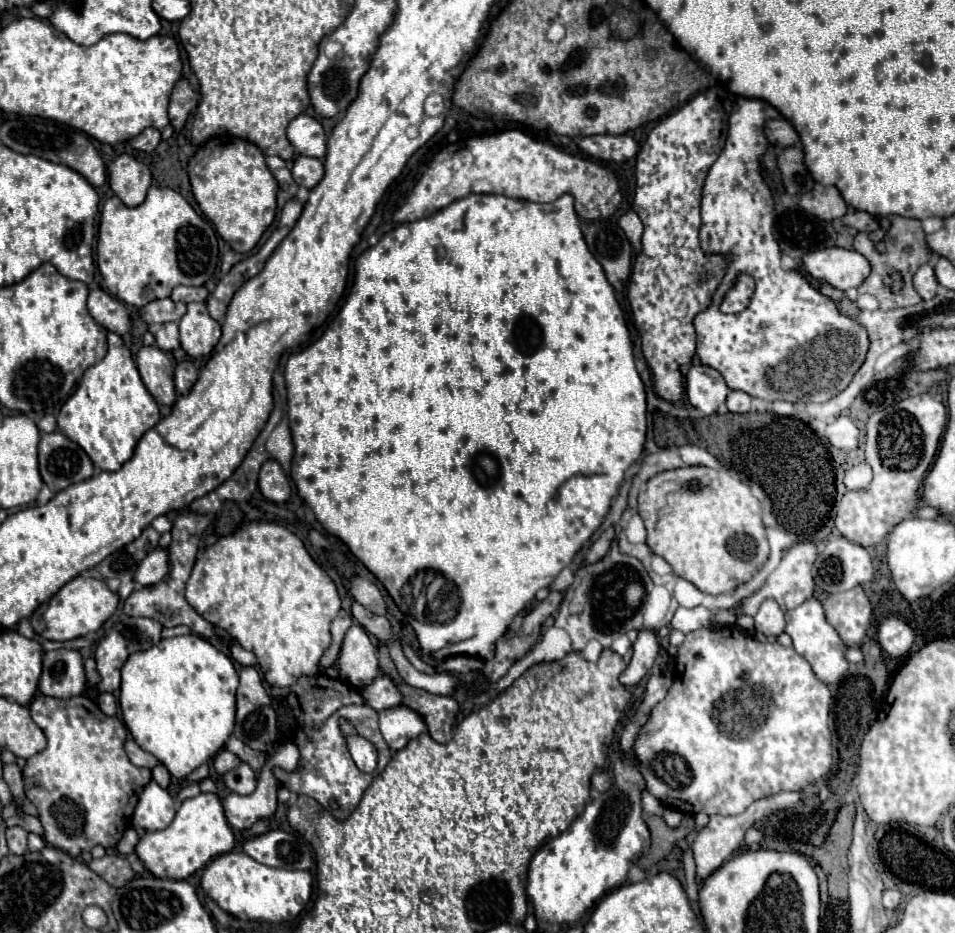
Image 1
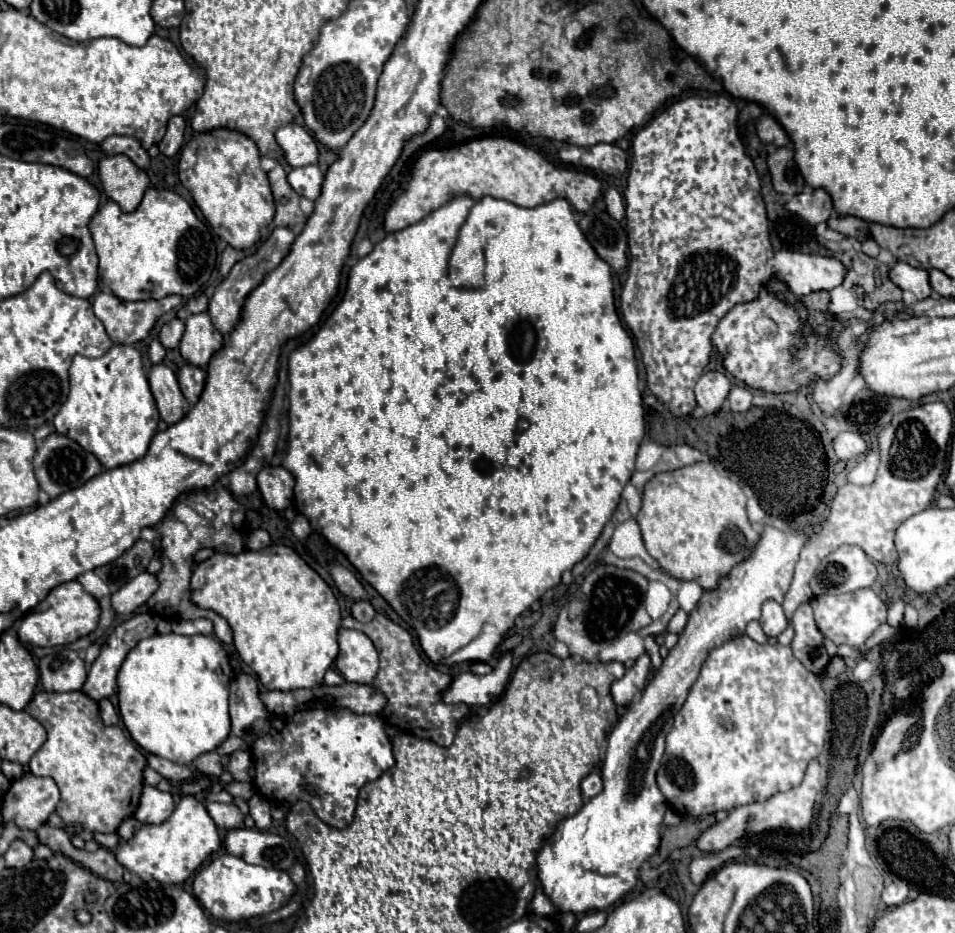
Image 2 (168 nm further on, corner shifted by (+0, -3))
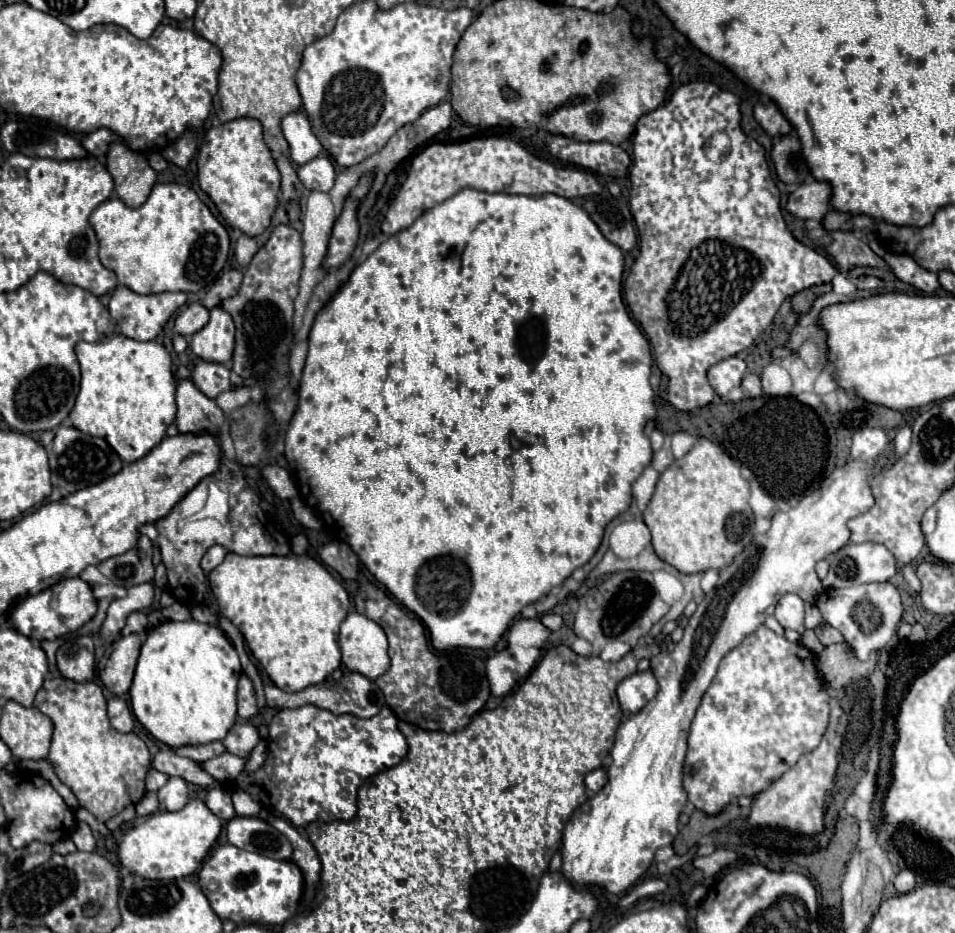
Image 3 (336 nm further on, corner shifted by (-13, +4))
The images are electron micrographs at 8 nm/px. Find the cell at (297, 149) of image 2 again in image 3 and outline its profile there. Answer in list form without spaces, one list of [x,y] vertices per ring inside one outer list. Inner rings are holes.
[[[293,112],[293,114],[283,116],[281,128],[283,128],[285,140],[289,142],[291,158],[299,166],[321,154],[323,148],[321,148],[319,140],[315,138],[315,134],[311,132],[309,120],[303,112]]]

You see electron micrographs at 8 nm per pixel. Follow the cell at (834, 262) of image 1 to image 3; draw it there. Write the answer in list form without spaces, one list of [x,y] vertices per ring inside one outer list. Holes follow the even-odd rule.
[[[691,82],[685,84],[681,88],[677,88],[671,98],[659,106],[657,110],[645,114],[643,118],[639,118],[637,128],[635,128],[635,136],[633,136],[633,166],[629,172],[629,180],[631,180],[631,192],[629,192],[629,206],[631,206],[631,214],[635,218],[637,224],[637,232],[639,232],[639,256],[631,266],[631,274],[625,280],[625,302],[633,314],[633,318],[641,324],[641,328],[645,330],[649,344],[653,348],[653,356],[655,362],[659,366],[659,370],[663,372],[663,376],[667,376],[669,384],[667,384],[667,400],[677,408],[677,410],[693,410],[693,408],[701,408],[707,406],[715,392],[707,382],[707,370],[727,358],[727,356],[735,356],[737,352],[749,348],[753,344],[753,340],[773,322],[781,302],[809,286],[815,284],[825,284],[831,282],[831,278],[837,274],[835,266],[821,256],[819,252],[815,252],[809,246],[799,244],[791,232],[787,230],[783,216],[781,216],[781,208],[779,208],[779,190],[771,178],[771,170],[769,164],[765,160],[765,152],[761,148],[761,144],[757,144],[755,140],[747,138],[739,126],[741,120],[741,112],[739,112],[739,98],[731,92],[723,92],[719,90],[715,84],[711,82]],[[715,130],[725,132],[731,138],[731,152],[725,160],[721,162],[711,162],[705,156],[705,142],[707,138],[713,134]]]

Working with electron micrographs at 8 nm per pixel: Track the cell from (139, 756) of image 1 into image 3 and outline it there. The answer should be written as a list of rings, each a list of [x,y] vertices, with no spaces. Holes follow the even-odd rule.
[[[223,752],[221,756],[217,758],[211,758],[203,764],[203,768],[213,776],[217,778],[221,784],[231,784],[239,772],[245,768],[245,762],[247,758],[241,758],[241,756],[235,756],[231,752]]]

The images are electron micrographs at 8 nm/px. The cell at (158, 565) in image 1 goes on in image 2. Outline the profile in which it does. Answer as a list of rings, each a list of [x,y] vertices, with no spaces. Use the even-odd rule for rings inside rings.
[[[148,571],[140,573],[138,577],[130,579],[120,591],[112,595],[114,611],[120,615],[132,613],[140,605],[144,605],[156,593],[156,589],[158,589],[158,577]]]

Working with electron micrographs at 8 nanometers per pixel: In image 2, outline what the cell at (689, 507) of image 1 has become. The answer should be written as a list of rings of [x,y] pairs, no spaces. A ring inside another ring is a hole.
[[[696,463],[696,465],[676,469],[676,471],[658,473],[646,483],[644,499],[642,499],[643,491],[638,495],[641,496],[638,497],[638,500],[642,509],[640,507],[636,521],[642,529],[644,545],[646,545],[648,553],[660,563],[660,567],[676,579],[696,581],[706,591],[716,589],[720,579],[726,577],[734,565],[748,559],[752,549],[758,545],[760,533],[756,533],[752,529],[752,523],[746,515],[748,499],[746,499],[742,487],[738,483],[734,483],[732,479],[722,477],[714,467]]]

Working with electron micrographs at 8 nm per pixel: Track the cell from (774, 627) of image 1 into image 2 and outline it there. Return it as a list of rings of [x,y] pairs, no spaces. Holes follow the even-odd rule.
[[[766,601],[762,605],[762,617],[760,617],[760,625],[764,629],[764,633],[768,637],[778,637],[786,627],[788,627],[788,619],[780,607],[780,603],[776,601]]]

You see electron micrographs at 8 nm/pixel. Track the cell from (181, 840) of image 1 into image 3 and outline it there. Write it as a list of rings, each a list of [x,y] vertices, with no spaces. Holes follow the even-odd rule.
[[[195,798],[177,812],[155,812],[129,828],[117,844],[117,856],[121,866],[125,866],[131,874],[147,880],[173,880],[191,876],[199,870],[219,832],[221,820],[215,818],[211,810],[207,810],[203,800]]]

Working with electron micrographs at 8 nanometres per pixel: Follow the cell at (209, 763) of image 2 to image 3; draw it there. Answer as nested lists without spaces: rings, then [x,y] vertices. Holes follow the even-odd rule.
[[[209,742],[209,744],[197,744],[197,746],[181,746],[175,748],[175,754],[191,758],[195,762],[207,762],[211,758],[217,758],[219,754],[223,754],[223,744],[221,742]]]

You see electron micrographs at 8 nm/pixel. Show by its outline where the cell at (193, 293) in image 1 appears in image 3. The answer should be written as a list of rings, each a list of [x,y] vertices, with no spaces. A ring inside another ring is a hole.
[[[117,286],[117,290],[111,296],[109,302],[109,312],[111,318],[117,326],[117,332],[133,338],[133,340],[155,340],[159,336],[159,332],[163,330],[163,326],[167,324],[167,320],[171,318],[171,314],[181,308],[187,300],[187,294],[183,292],[163,292],[163,294],[151,294],[151,296],[141,296],[135,294],[133,290],[129,290],[127,286]]]

